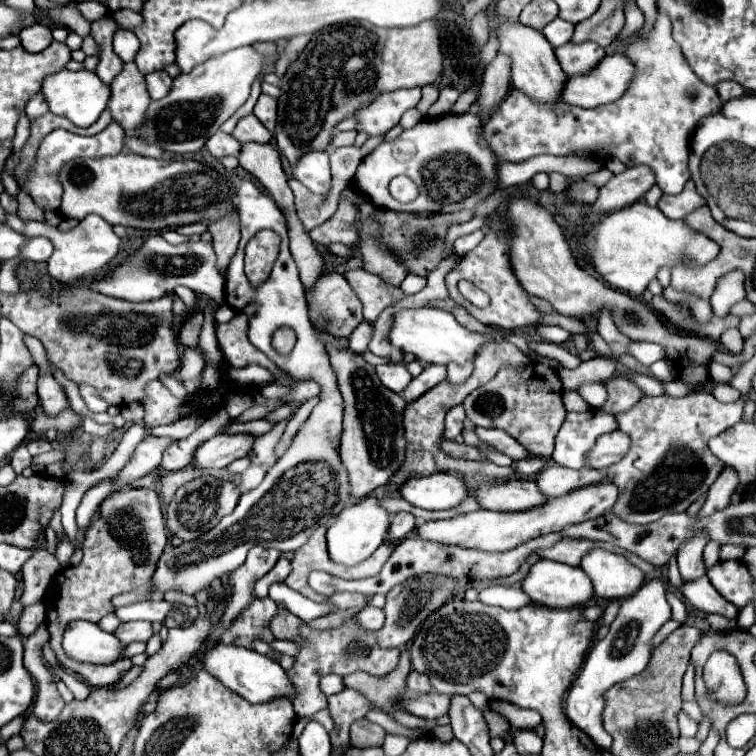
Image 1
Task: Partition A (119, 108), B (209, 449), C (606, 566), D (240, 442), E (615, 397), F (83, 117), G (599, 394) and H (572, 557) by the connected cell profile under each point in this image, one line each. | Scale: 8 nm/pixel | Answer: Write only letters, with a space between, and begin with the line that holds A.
A
B D
C
E
F
G
H

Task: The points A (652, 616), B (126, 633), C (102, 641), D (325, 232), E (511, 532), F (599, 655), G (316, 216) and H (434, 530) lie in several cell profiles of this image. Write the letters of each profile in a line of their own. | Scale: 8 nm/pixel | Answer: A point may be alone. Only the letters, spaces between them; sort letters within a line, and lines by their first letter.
A F
B
C
D
E H
G

